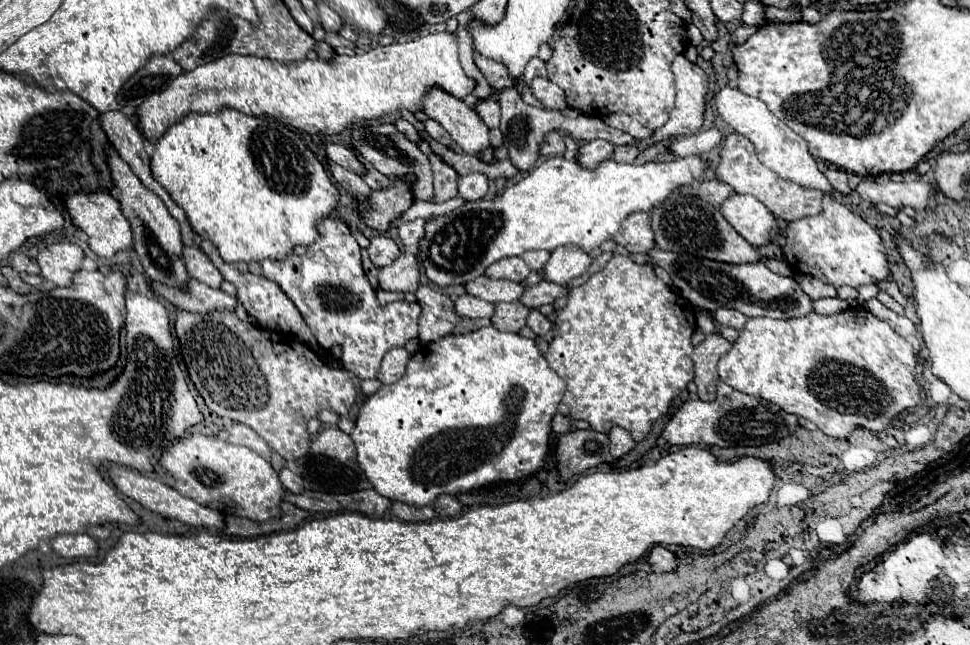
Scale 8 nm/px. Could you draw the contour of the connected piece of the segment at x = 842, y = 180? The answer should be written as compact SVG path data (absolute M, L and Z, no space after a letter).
M827 168L825 170L825 178L829 180L829 184L833 186L833 190L841 196L847 196L851 194L851 188L847 184L847 172L845 170L839 170L839 168Z

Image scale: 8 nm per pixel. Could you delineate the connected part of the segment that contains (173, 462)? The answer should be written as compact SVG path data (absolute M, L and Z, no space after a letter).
M189 434L165 450L159 464L175 480L171 486L173 490L221 514L233 514L253 522L265 522L279 514L285 488L281 486L277 472L265 458L245 446L229 444L217 436Z

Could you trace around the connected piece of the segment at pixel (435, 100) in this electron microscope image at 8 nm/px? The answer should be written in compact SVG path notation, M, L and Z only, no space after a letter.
M433 86L425 92L423 112L437 120L467 154L477 154L481 148L489 146L489 128L477 112L465 106L463 100L449 96L443 88Z

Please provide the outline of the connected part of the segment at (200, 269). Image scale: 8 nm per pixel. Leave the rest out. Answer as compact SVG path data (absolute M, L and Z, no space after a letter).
M185 246L183 248L183 260L185 260L187 272L191 278L201 280L203 284L209 284L211 288L219 288L223 276L219 274L219 270L211 264L211 260L197 246L191 246L191 248Z

